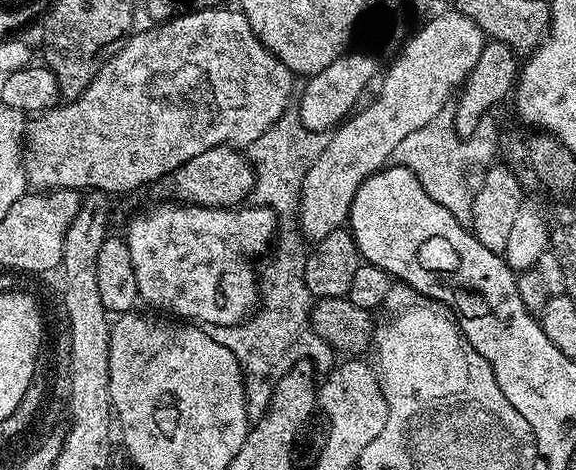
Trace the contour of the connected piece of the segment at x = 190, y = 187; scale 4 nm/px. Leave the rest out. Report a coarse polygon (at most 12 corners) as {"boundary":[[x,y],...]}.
{"boundary":[[238,148],[207,149],[173,170],[172,198],[233,209],[257,174]]}

